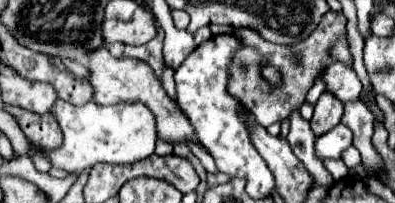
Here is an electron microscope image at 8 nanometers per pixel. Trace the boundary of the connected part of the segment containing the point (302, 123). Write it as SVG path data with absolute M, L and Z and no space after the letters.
M295 111L291 115L291 131L287 135L287 143L291 145L293 153L303 161L305 169L309 173L313 173L313 177L317 179L317 185L331 185L333 177L331 173L321 165L319 159L315 159L315 133L309 127L309 121L305 121L299 111Z

